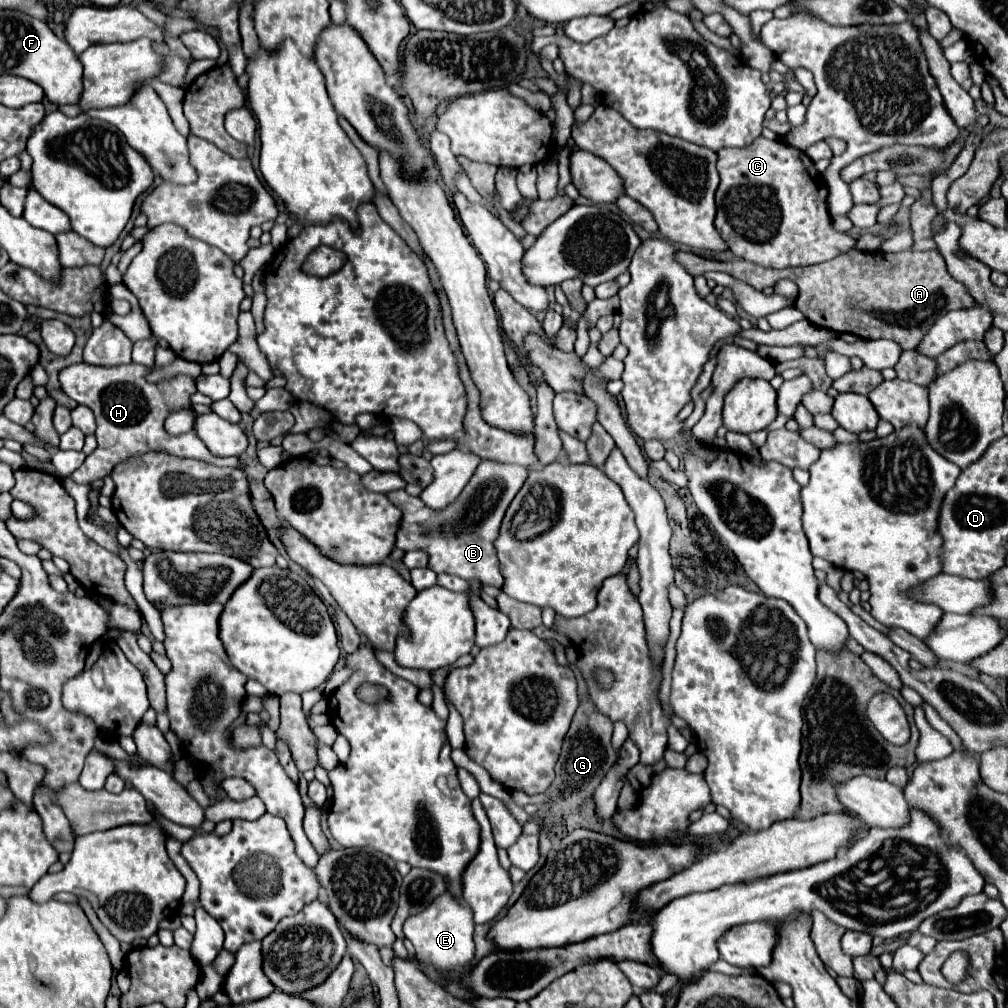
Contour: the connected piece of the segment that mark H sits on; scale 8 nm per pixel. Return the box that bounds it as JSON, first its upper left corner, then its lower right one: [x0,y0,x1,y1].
[60,364,239,484]

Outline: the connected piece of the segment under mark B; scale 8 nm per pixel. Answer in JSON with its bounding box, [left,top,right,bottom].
[386,460,528,588]

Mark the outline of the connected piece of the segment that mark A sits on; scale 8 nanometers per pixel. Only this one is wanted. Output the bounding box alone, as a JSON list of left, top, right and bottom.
[676,246,974,350]

